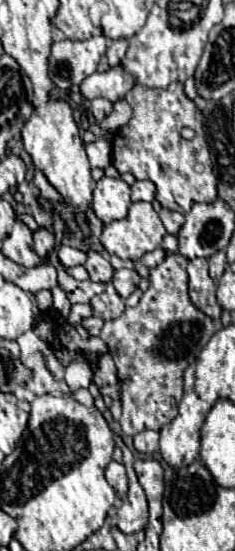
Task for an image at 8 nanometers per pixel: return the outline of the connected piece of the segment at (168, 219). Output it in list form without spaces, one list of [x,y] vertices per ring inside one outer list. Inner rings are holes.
[[[162,209],[160,219],[162,219],[162,223],[164,223],[164,227],[170,235],[176,235],[180,231],[180,227],[184,225],[184,215],[176,213],[176,211],[170,211],[170,209]]]

